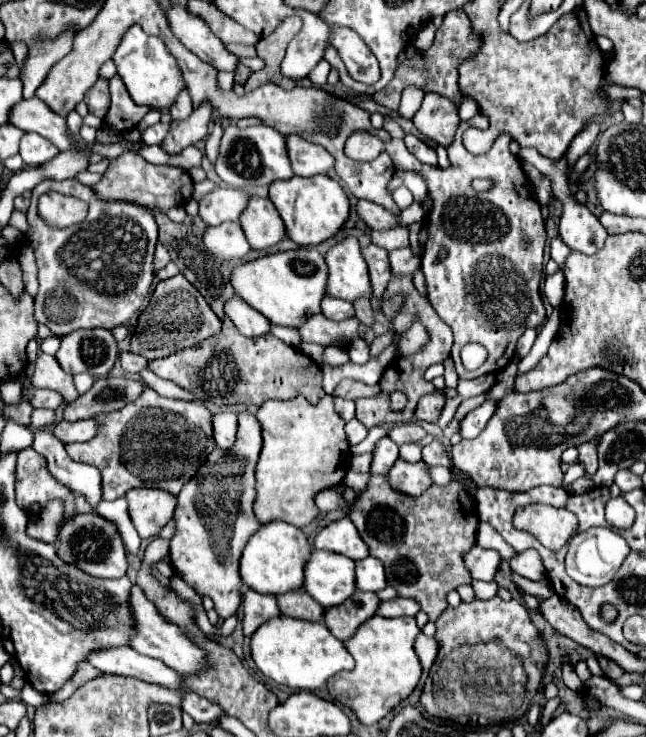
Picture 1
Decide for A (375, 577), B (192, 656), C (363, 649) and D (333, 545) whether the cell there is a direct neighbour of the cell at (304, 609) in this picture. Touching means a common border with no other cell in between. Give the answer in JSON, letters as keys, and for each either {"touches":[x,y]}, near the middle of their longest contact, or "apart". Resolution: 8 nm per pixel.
{"A":"apart","B":"apart","C":"apart","D":"apart"}

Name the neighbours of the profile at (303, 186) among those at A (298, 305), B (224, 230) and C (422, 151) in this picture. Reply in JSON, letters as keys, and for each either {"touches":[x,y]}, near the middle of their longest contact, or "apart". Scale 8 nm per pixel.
{"A":{"touches":[307,245]},"B":"apart","C":"apart"}

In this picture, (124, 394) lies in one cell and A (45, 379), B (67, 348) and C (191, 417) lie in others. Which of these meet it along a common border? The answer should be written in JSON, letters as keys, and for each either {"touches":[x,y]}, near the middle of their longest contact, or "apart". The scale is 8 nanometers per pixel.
{"A":{"touches":[73,399]},"B":{"touches":[102,376]},"C":{"touches":[123,406]}}

